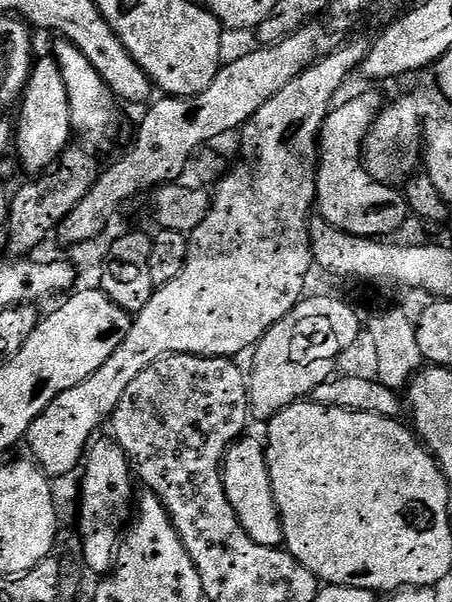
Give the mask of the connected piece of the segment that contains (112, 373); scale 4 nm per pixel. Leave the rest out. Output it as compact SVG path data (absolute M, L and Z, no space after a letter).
M372 34L357 35L350 43L345 43L342 47L340 44L336 49L330 51L325 58L318 59L312 67L307 68L303 73L299 73L299 77L295 77L295 81L291 81L291 85L283 85L283 89L279 89L279 93L275 93L275 97L271 97L271 101L267 101L267 105L263 105L263 109L259 109L259 113L255 113L255 117L247 120L245 126L239 132L242 163L235 164L229 172L226 170L220 176L220 178L222 177L221 184L218 185L217 191L215 190L213 204L203 221L203 225L199 225L199 229L195 229L189 235L187 265L183 265L183 273L179 273L179 277L175 277L175 281L167 281L167 285L163 285L154 290L151 301L147 301L147 306L132 316L133 324L127 333L126 339L123 340L123 345L119 345L119 349L115 349L115 353L111 353L111 357L107 357L107 362L104 365L99 365L99 369L95 369L95 373L91 373L91 377L87 377L87 381L79 381L79 385L75 385L75 389L67 389L67 393L59 393L59 397L55 397L55 401L51 401L51 405L47 405L47 409L43 409L43 413L31 425L27 436L27 444L29 443L30 451L28 451L28 454L36 460L46 475L50 477L69 475L73 470L76 472L82 466L87 454L87 448L90 446L94 436L98 434L96 431L104 423L106 426L107 420L112 416L115 405L119 405L119 397L123 397L127 385L131 385L131 381L135 381L135 377L139 377L139 373L143 373L143 369L147 369L147 365L159 361L159 357L163 357L164 355L219 355L222 357L237 357L240 351L247 350L246 352L248 352L250 349L256 348L257 342L276 323L283 321L283 317L287 317L287 313L291 313L291 309L295 304L301 302L303 296L306 294L305 278L309 275L309 267L312 268L314 266L313 250L309 248L309 221L314 214L317 201L317 156L319 154L321 130L325 124L325 119L334 106L335 100L338 98L336 95L340 93L341 86L348 81L349 74L352 71L356 72L360 68L362 61L367 57L367 53L373 45L373 41L374 36Z

